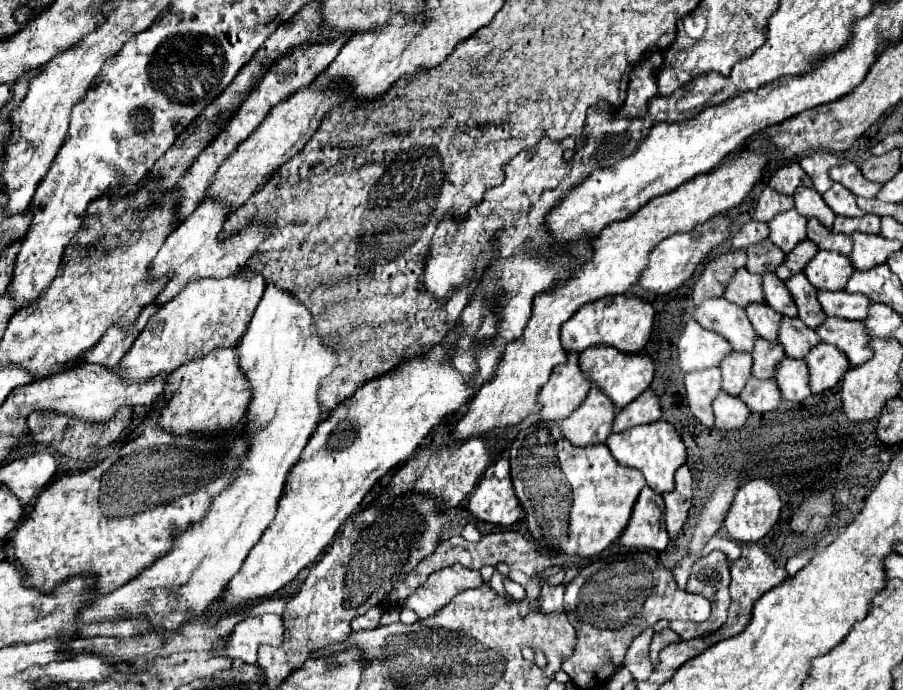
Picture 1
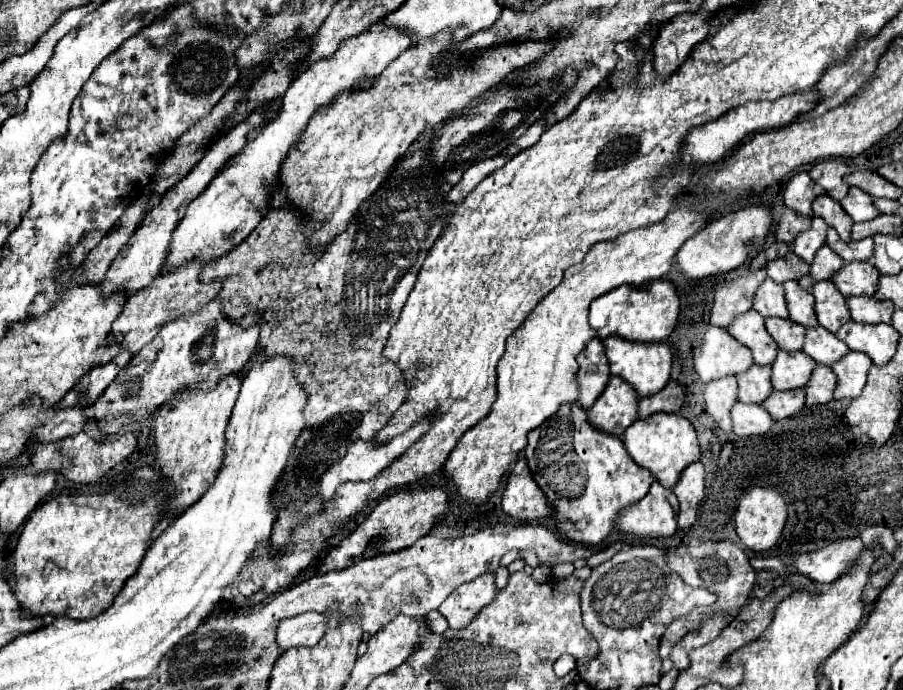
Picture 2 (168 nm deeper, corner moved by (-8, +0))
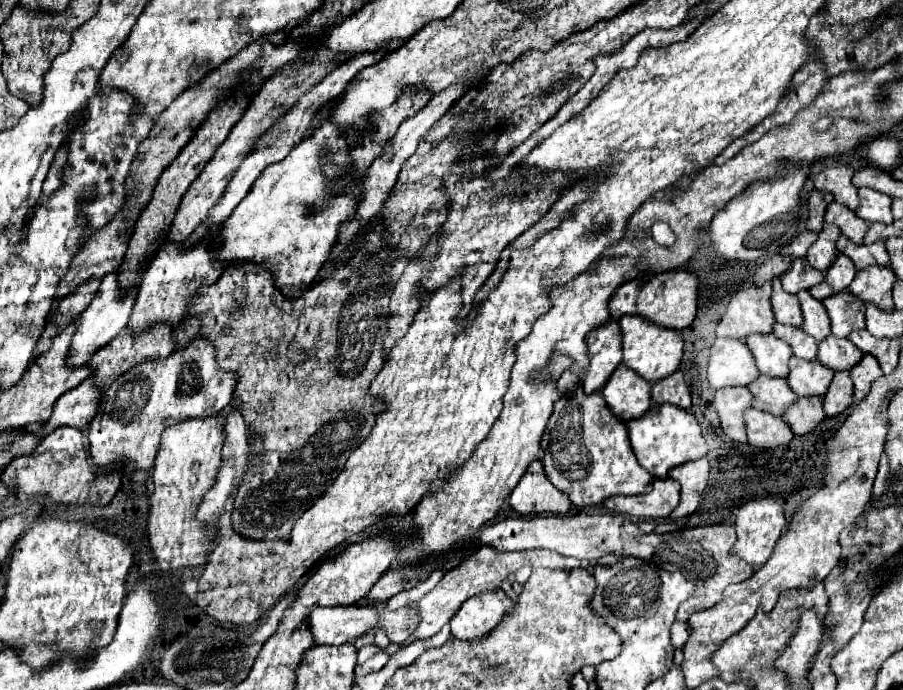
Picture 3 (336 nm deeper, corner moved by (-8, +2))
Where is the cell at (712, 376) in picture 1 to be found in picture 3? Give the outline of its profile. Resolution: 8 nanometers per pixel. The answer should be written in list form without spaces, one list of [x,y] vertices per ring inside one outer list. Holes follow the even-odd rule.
[[[726,387],[716,391],[714,407],[720,415],[722,431],[740,443],[746,443],[744,411],[752,407],[752,393],[746,387]]]

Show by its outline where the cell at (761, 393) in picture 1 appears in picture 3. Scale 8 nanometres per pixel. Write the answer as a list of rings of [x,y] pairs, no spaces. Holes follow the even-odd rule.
[[[800,397],[792,407],[788,407],[784,419],[796,435],[806,435],[826,417],[822,403],[822,397]]]

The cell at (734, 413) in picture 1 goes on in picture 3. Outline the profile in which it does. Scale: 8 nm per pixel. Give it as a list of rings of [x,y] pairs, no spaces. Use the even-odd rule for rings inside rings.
[[[748,409],[746,415],[746,431],[748,431],[748,443],[760,449],[772,449],[780,445],[788,445],[794,437],[788,423],[784,423],[782,417],[768,415],[764,411]]]

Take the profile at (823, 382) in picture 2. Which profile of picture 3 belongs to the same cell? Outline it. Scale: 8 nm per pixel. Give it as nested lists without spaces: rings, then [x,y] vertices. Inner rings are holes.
[[[848,371],[834,375],[834,381],[824,395],[824,411],[828,417],[844,413],[852,405],[852,379]]]

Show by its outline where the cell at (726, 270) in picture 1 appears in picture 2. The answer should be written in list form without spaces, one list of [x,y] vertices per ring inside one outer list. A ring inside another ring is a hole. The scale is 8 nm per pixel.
[[[746,269],[738,277],[726,281],[714,293],[714,303],[712,303],[712,311],[710,311],[710,325],[728,327],[738,313],[748,311],[752,307],[752,295],[764,279],[766,279],[764,269],[756,269],[756,271]]]

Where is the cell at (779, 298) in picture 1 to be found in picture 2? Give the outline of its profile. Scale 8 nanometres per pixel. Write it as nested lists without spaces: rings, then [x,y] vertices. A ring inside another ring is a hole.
[[[796,281],[784,283],[784,297],[786,297],[786,305],[788,305],[788,313],[792,321],[804,327],[818,325],[816,315],[814,315],[814,297],[808,291],[800,289]]]

